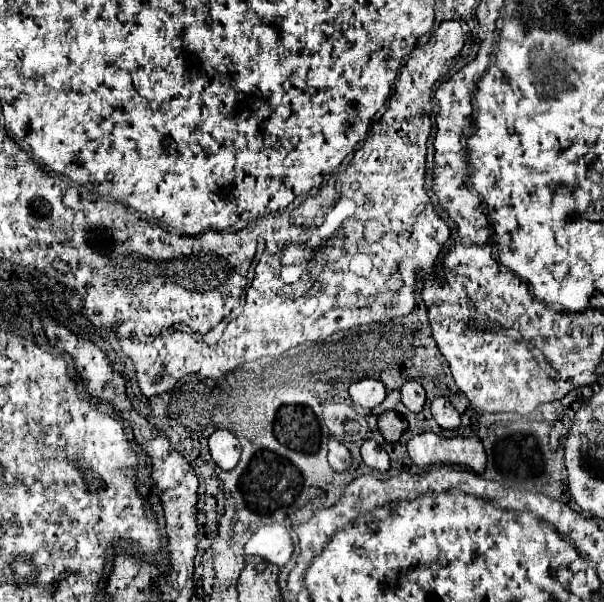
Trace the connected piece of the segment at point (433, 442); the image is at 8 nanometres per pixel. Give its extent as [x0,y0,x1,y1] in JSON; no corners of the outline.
[408,432,486,474]

